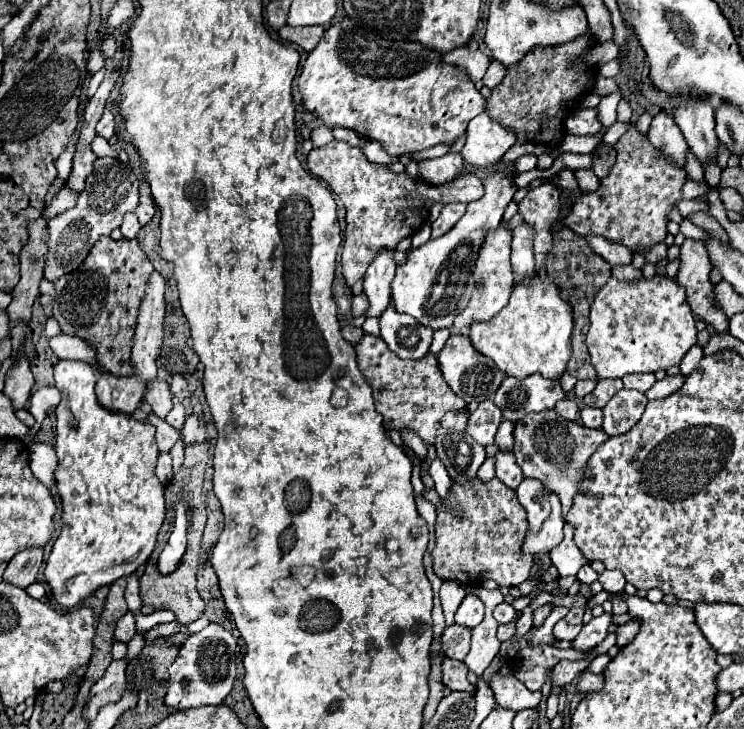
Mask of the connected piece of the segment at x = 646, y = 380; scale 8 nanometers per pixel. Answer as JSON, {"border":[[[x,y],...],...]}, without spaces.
{"border":[[[626,374],[622,378],[624,388],[634,388],[638,392],[646,392],[648,388],[652,388],[652,384],[656,382],[654,374]]]}

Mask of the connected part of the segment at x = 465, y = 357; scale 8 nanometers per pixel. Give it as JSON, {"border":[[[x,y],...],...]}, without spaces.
{"border":[[[454,334],[448,338],[446,346],[438,354],[438,364],[440,364],[440,370],[444,374],[444,380],[452,388],[452,392],[456,396],[460,396],[468,404],[470,410],[484,400],[492,400],[496,390],[500,388],[500,382],[506,378],[502,374],[502,370],[490,358],[486,358],[484,354],[480,354],[472,346],[468,336],[460,336],[460,334]]]}

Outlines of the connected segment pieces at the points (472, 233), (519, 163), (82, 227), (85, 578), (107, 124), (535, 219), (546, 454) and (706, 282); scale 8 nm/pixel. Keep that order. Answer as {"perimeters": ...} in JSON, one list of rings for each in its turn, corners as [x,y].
{"perimeters":[[[[488,174],[482,178],[484,196],[468,204],[466,214],[456,222],[452,230],[436,240],[428,240],[420,248],[412,248],[406,260],[396,266],[396,276],[392,280],[392,302],[396,312],[414,316],[422,326],[432,330],[450,328],[454,318],[468,306],[474,292],[474,262],[480,250],[484,234],[496,228],[502,220],[506,204],[516,192],[516,184],[506,174]]],[[[525,154],[515,161],[514,169],[516,172],[523,173],[536,168],[537,159],[534,154]]],[[[96,158],[94,172],[86,178],[86,188],[72,210],[48,220],[48,254],[44,266],[44,278],[56,282],[60,276],[76,270],[88,256],[94,242],[100,236],[110,236],[114,228],[122,224],[122,216],[138,206],[138,178],[134,170],[116,158]]],[[[60,360],[56,364],[56,368],[54,368],[54,378],[56,378],[56,388],[62,392],[62,402],[56,408],[56,446],[54,446],[56,456],[58,456],[58,468],[56,468],[54,476],[56,476],[58,496],[60,496],[60,502],[62,502],[62,528],[60,528],[60,534],[58,534],[54,546],[52,546],[50,558],[48,558],[46,568],[44,568],[44,576],[46,576],[46,580],[48,580],[50,588],[52,588],[54,600],[60,606],[70,610],[70,608],[76,608],[84,598],[94,594],[98,588],[110,586],[114,580],[118,580],[122,576],[130,576],[142,564],[146,564],[146,560],[154,552],[156,536],[158,536],[158,532],[162,528],[162,522],[164,522],[164,516],[166,516],[166,504],[164,504],[164,488],[158,482],[156,474],[154,474],[156,458],[158,458],[158,446],[156,446],[156,438],[154,438],[156,428],[152,424],[148,424],[148,422],[136,422],[126,414],[114,414],[114,412],[102,410],[102,406],[96,402],[96,396],[94,396],[94,386],[96,386],[98,376],[96,376],[94,368],[88,362],[64,362],[64,360]]],[[[106,110],[102,120],[98,122],[98,134],[104,138],[112,138],[116,134],[116,122],[114,122],[114,116],[110,110]]],[[[540,184],[530,188],[524,200],[520,202],[520,214],[524,222],[528,222],[534,232],[534,256],[536,262],[542,264],[552,248],[552,224],[560,218],[560,194],[552,184]]],[[[542,410],[536,414],[528,414],[514,424],[514,456],[516,464],[522,468],[524,476],[538,478],[548,486],[548,490],[556,492],[564,514],[572,508],[572,498],[576,488],[584,478],[584,466],[588,458],[596,452],[600,444],[604,444],[610,436],[604,430],[584,428],[576,422],[568,422],[556,414],[556,410]]],[[[686,238],[680,246],[680,268],[676,282],[686,288],[686,302],[698,318],[712,326],[718,334],[728,332],[728,318],[714,300],[714,284],[710,282],[712,262],[702,242]]]]}

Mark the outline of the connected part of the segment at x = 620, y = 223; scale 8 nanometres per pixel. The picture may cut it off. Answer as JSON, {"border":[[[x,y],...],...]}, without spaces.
{"border":[[[626,100],[618,104],[618,120],[630,124],[628,132],[616,142],[616,162],[608,176],[600,178],[600,188],[594,192],[582,192],[570,206],[570,212],[562,218],[562,224],[574,234],[602,236],[610,242],[626,246],[632,254],[650,250],[664,242],[668,236],[666,224],[670,222],[670,210],[682,200],[682,186],[686,182],[686,170],[676,166],[668,154],[654,148],[644,134],[636,130],[630,120],[632,110]]]}

